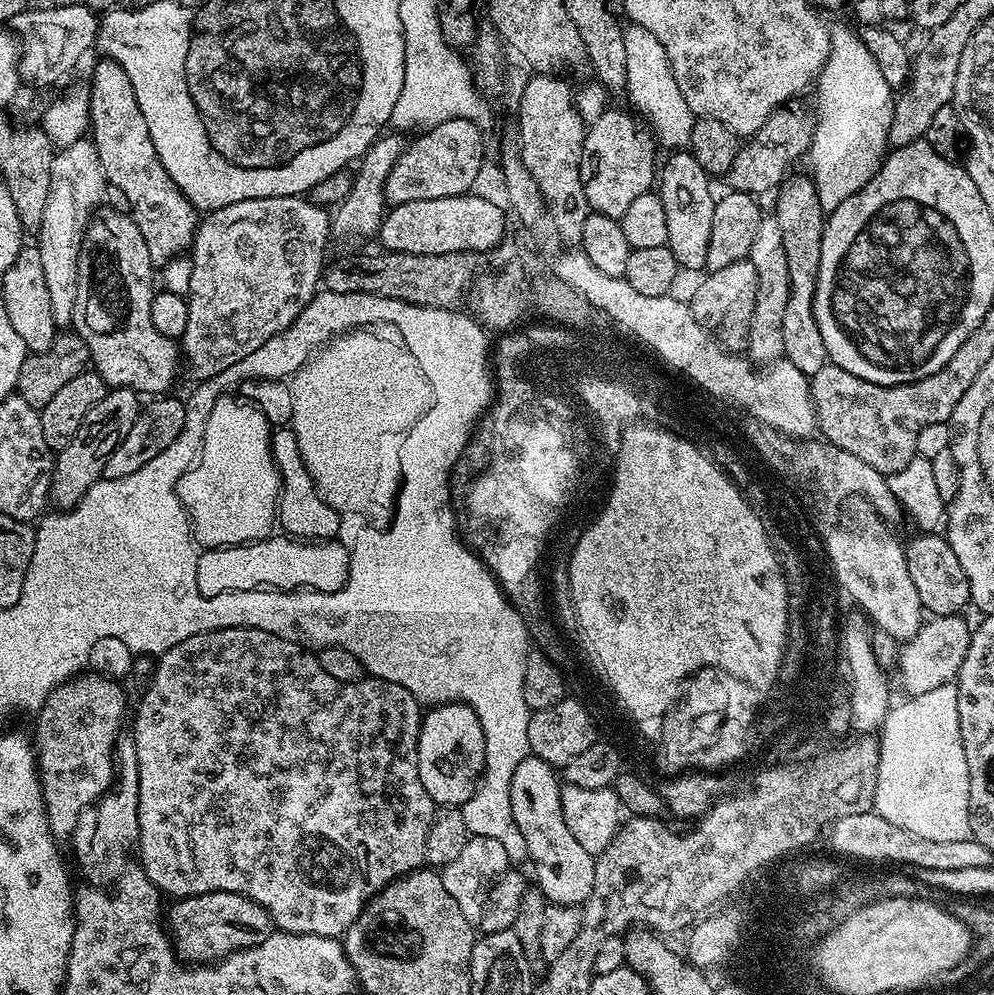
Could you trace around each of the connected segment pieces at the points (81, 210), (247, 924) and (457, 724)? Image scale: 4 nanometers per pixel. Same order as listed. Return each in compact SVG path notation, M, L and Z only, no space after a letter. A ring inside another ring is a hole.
M91 139L75 140L72 144L63 145L56 152L54 163L50 166L50 195L46 198L46 211L42 214L42 226L40 227L40 231L35 235L34 247L42 254L42 270L46 273L46 290L50 293L50 310L54 310L54 322L57 329L60 330L67 329L73 323L72 311L74 310L74 302L78 298L78 262L80 261L80 251L84 245L84 233L88 231L89 220L92 219L97 209L101 207L102 201L100 199L104 196L104 188L106 189L104 171L100 165L96 147L92 144Z
M207 892L197 896L186 896L175 901L172 909L166 912L166 928L174 945L174 951L181 961L204 966L209 962L224 959L231 952L249 948L271 936L274 925L270 914L258 902L246 898L237 892Z
M438 704L423 713L418 738L418 774L433 805L462 806L482 779L486 742L478 714L465 704Z

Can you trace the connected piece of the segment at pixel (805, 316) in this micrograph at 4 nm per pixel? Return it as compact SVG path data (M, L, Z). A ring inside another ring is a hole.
M807 175L785 179L778 189L780 197L776 200L774 218L779 222L782 230L782 250L786 250L786 266L790 270L790 298L786 298L785 317L782 318L782 342L784 356L794 366L798 366L805 374L817 372L823 364L829 363L826 354L826 342L822 342L822 333L818 330L818 322L814 318L814 290L818 286L818 262L822 262L822 234L826 213L818 202L816 185Z

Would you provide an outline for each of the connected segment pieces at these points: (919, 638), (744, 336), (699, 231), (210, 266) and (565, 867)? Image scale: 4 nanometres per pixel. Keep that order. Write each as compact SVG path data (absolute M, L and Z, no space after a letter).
M957 614L929 619L921 623L919 634L899 649L900 684L908 691L909 697L921 696L938 686L955 681L972 637L970 624L967 624L964 618L963 615Z
M739 260L717 272L708 272L690 299L694 318L713 333L729 352L743 353L748 346L750 318L754 315L754 298L758 294L758 274L752 261Z
M676 150L668 161L663 161L658 172L658 195L662 210L666 210L667 246L674 254L681 269L704 268L706 250L710 250L710 225L714 222L714 206L717 197L712 196L710 177L692 157L691 151Z
M298 196L250 198L230 206L215 208L197 223L190 259L192 273L186 293L190 322L182 337L182 360L192 371L193 381L209 380L222 374L258 346L270 342L274 334L286 330L302 314L322 284L326 267L324 251L330 245L330 216L321 205Z
M529 754L518 770L514 770L510 786L510 810L518 830L522 830L531 863L536 863L535 883L543 892L545 900L575 907L583 905L594 886L596 862L590 853L582 850L582 845L566 826L562 814L561 787L557 769Z

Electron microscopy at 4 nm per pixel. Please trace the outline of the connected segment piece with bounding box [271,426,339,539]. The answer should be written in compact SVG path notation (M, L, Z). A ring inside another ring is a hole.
M291 427L275 429L272 434L271 452L275 458L276 468L280 472L280 500L277 504L277 519L281 528L287 535L297 539L333 539L339 530L339 517L333 508L325 502L314 486L313 479L310 478L309 471L306 470L305 463L302 462L301 451L298 450L297 436L292 432Z

